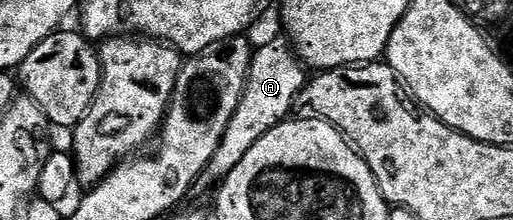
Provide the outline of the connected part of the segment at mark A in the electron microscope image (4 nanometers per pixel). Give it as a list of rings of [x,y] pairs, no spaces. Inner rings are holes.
[[[288,40],[269,41],[266,45],[256,46],[247,71],[247,83],[243,87],[243,99],[239,99],[239,107],[235,107],[235,115],[231,115],[231,123],[227,123],[223,143],[219,143],[215,155],[211,155],[211,163],[207,163],[201,172],[196,188],[212,190],[223,178],[231,175],[231,171],[239,167],[243,155],[247,155],[247,151],[251,151],[251,147],[267,135],[267,131],[286,120],[292,114],[289,112],[294,112],[297,96],[305,88],[306,80],[306,66]]]

